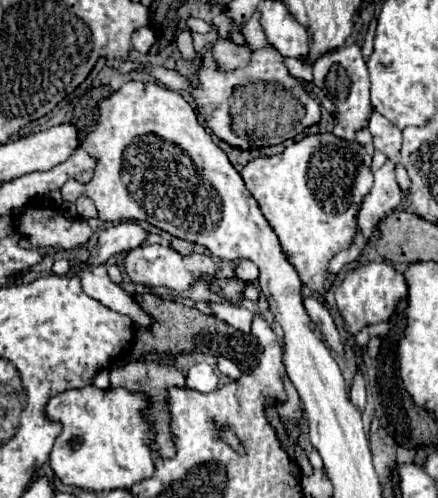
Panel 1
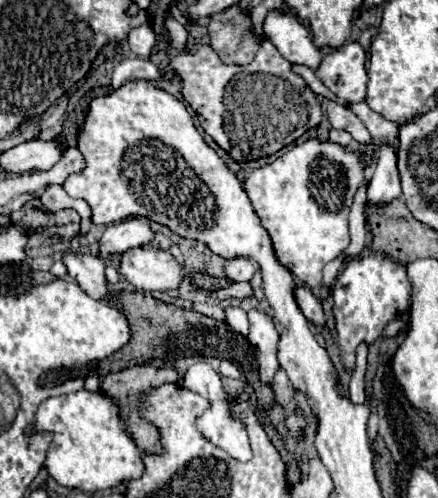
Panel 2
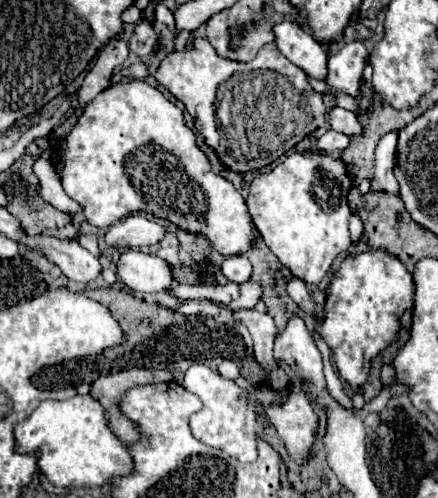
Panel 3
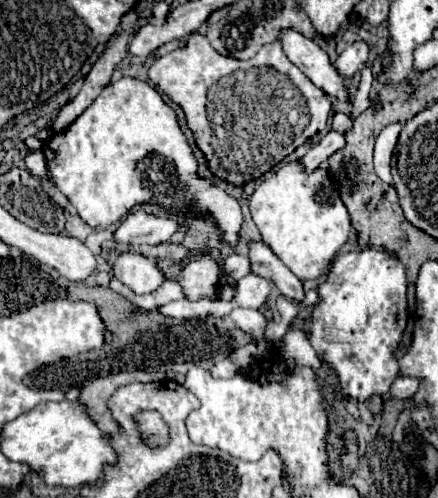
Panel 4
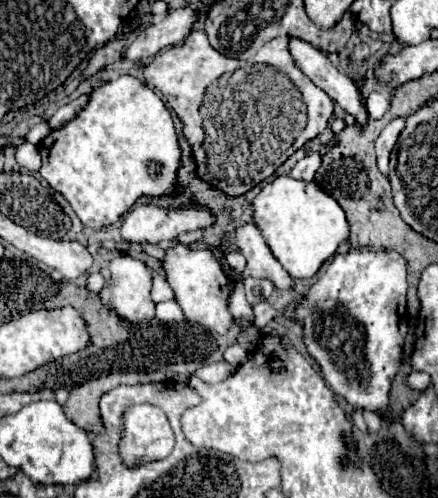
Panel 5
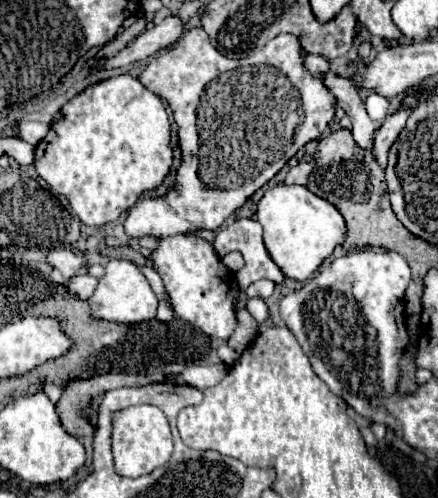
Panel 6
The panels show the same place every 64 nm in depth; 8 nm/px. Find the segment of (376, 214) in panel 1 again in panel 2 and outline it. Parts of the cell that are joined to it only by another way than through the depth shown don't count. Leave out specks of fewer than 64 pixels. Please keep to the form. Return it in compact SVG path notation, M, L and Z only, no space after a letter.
M392 142L382 144L378 150L378 166L368 186L370 204L386 204L400 198L400 178L396 170L396 148Z

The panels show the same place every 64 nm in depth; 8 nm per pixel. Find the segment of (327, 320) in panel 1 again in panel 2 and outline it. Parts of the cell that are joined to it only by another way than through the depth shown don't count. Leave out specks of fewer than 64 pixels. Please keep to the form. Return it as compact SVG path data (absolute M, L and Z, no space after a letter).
M296 286L294 288L294 296L296 296L296 304L298 308L304 312L304 316L312 322L312 324L324 324L324 312L322 312L322 304L320 300L312 294L310 288L306 286Z

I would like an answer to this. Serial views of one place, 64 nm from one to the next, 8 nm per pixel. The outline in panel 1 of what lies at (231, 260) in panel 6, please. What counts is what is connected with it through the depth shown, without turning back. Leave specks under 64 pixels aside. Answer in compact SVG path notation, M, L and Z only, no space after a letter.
M240 260L240 262L236 264L236 268L234 268L234 274L236 274L236 278L242 280L242 282L252 282L252 280L258 278L258 268L256 268L256 264L250 262L250 260Z

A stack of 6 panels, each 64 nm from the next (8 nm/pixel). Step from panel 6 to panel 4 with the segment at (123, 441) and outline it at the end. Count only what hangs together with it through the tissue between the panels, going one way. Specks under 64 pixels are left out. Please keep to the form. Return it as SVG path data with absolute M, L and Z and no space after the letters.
M136 412L134 424L144 444L168 444L168 426L158 412Z

